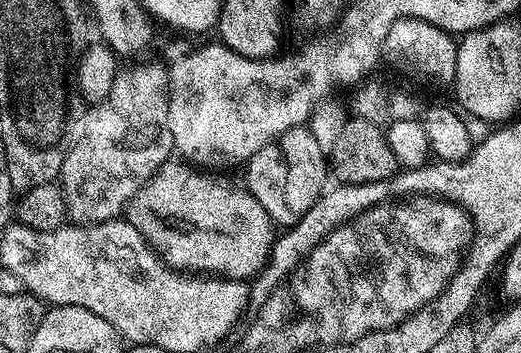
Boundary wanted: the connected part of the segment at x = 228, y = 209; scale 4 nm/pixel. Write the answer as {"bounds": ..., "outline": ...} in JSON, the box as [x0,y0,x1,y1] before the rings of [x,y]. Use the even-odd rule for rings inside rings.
{"bounds":[128,158,276,280],"outline":[[[178,158],[165,160],[160,166],[160,170],[150,181],[141,188],[138,196],[133,200],[128,209],[128,219],[131,224],[136,226],[136,230],[140,230],[140,234],[148,241],[151,248],[162,257],[171,267],[179,270],[189,270],[194,274],[213,274],[221,276],[227,280],[245,280],[258,275],[265,267],[270,256],[270,249],[274,246],[276,239],[276,228],[270,219],[270,215],[264,210],[264,206],[260,206],[260,202],[256,202],[256,198],[241,183],[233,184],[230,180],[225,180],[222,176],[213,176],[213,171],[203,170],[201,167],[195,166],[189,162],[183,162]]]}

